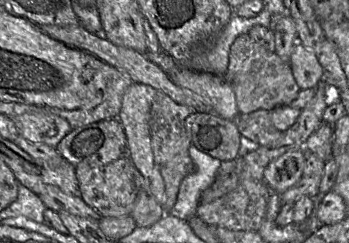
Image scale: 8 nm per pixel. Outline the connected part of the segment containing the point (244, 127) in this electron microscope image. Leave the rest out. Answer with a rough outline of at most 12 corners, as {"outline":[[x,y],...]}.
{"outline":[[264,109],[240,114],[240,134],[270,145],[284,133]]}

